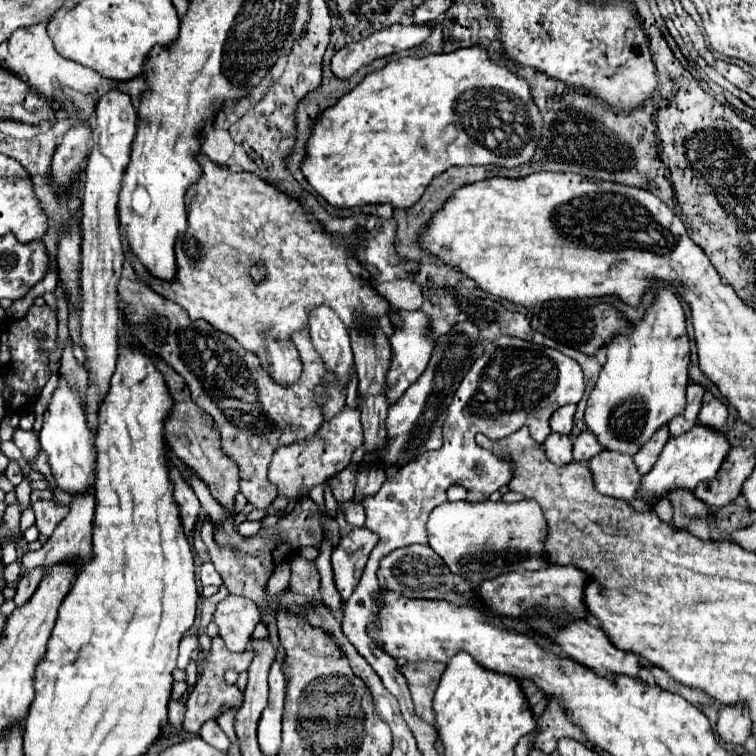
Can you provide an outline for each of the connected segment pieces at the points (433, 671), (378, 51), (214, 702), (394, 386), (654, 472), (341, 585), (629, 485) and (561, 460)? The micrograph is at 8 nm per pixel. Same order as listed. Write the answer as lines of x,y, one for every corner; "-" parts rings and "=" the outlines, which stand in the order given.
417,661
417,663
401,663
397,669
407,679
415,705
415,715
435,727
433,695
445,671
445,665
439,665
435,661
=
391,25
383,31
369,35
367,39
345,45
335,53
331,61
331,69
337,77
347,79
361,67
369,65
375,59
389,57
393,53
411,49
423,43
431,35
431,25
=
221,637
213,639
211,643
211,653
203,665
203,671
201,671
201,677
195,685
195,689
191,691
191,697
187,699
187,713
185,713
185,719
183,719
183,731
187,733
199,733
201,725
207,721
207,719
215,719
221,715
221,707
223,705
231,705
231,709
239,709
241,701
243,701
243,695
241,691
237,689
237,685
227,685
225,679
223,679
223,673
225,669
235,669
235,671
247,671
249,665
251,665
251,659
253,659
253,651
243,651
243,653
231,653
225,643
221,643
=
397,311
391,317
391,325
393,325
393,335
391,335
391,367
387,371
387,387
383,389
389,405
393,405
409,385
413,385
419,375
425,371
429,359
431,359
431,351
433,351
433,341
429,339
429,315
423,311
=
695,423
691,431
679,437
669,437
655,467
643,477
641,493
645,497
665,497
671,489
677,489
677,487
695,489
703,479
715,477
715,473
719,471
729,451
731,451
731,443
725,433
715,431
711,427
703,427
701,423
=
353,527
349,535
341,537
339,545
333,549
333,571
337,591
341,593
343,601
351,597
353,589
359,585
361,573
377,543
377,535
365,527
=
603,451
589,461
589,469
593,473
593,481
599,493
625,501
635,501
641,475
635,469
633,457
=
551,433
547,437
547,441
543,443
543,449
547,453
547,457
555,463
555,465
567,465
573,461
573,453
571,453
571,439
567,435
561,433

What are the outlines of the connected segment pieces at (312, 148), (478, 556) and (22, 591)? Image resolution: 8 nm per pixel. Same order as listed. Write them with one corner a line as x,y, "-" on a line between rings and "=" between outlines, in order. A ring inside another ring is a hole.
467,47
441,55
401,57
389,61
381,71
367,75
335,107
319,115
309,139
309,155
303,163
303,175
311,187
337,209
387,203
395,209
415,205
433,177
449,167
499,165
519,167
535,155
541,137
543,117
531,97
525,79
513,75
507,67
493,63
483,47
-
517,135
517,145
513,145
=
531,499
519,503
443,503
429,515
427,533
429,547
445,561
451,573
463,577
475,587
503,573
541,569
549,565
545,551
547,521
537,501
=
31,569
25,571
17,583
17,595
15,595
15,603
17,605
25,605
29,601
29,597
35,593
39,581
43,577
43,569

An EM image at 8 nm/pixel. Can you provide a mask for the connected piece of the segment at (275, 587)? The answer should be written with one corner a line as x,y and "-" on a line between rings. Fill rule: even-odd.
285,561
283,565
279,565
279,569
275,569
275,575
269,579
267,595
269,595
269,597
277,597
277,595
281,595
283,589
287,589
289,575
291,575
291,561

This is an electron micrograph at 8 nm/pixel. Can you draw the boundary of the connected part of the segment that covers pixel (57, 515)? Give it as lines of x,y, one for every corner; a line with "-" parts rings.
47,499
47,501
37,501
33,505
33,511
35,511
35,517
37,517
35,525
37,525
39,533
49,537
53,533
53,529
59,525
59,521
69,513
69,507
59,505
53,499

